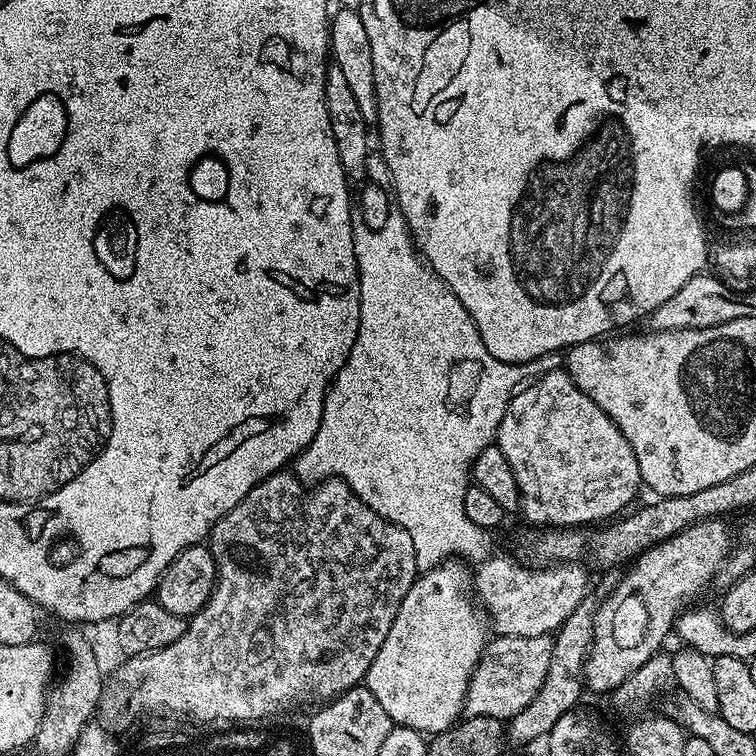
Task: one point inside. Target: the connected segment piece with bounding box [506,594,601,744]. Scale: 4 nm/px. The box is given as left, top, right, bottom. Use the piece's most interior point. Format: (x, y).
(560, 693)

